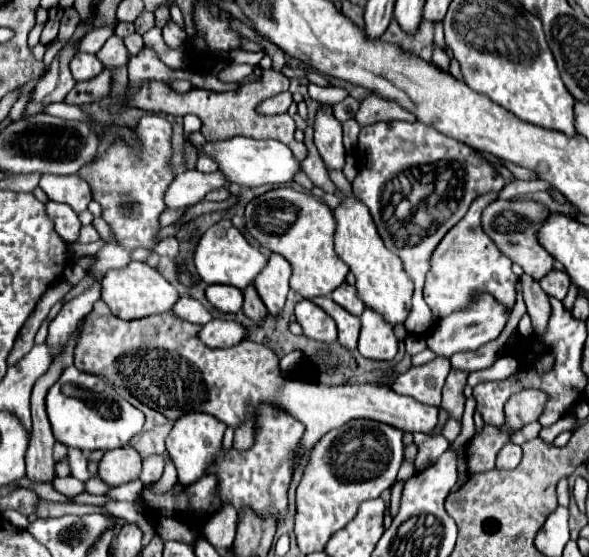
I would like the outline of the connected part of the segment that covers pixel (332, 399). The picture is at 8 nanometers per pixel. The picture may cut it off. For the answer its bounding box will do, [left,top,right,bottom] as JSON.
[77,300,437,468]

